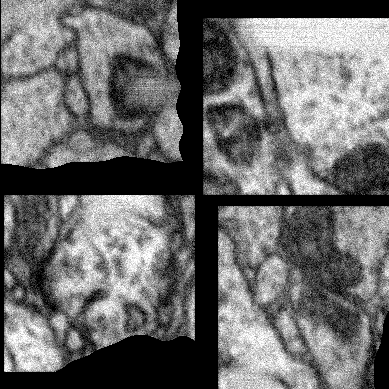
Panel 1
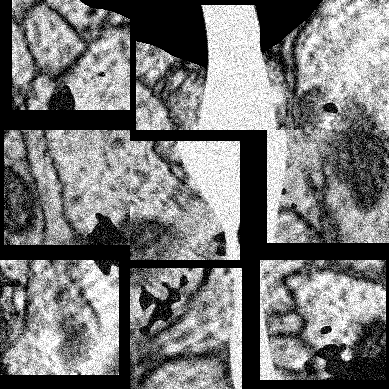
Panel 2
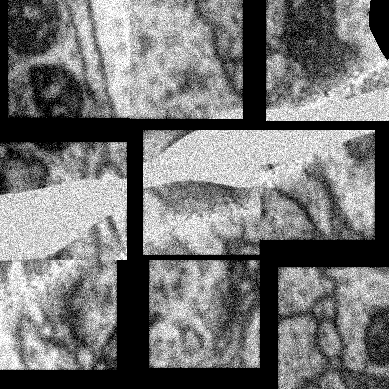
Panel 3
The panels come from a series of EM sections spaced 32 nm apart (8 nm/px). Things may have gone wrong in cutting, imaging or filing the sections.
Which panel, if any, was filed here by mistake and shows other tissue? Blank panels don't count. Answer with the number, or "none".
none

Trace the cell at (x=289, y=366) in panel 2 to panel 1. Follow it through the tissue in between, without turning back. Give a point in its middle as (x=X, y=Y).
(x=78, y=100)

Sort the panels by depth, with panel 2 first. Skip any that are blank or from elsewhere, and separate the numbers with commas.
2, 3, 1

